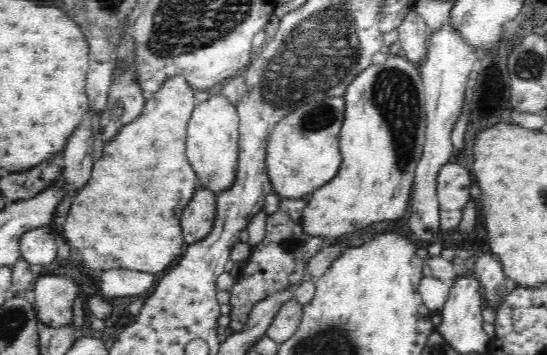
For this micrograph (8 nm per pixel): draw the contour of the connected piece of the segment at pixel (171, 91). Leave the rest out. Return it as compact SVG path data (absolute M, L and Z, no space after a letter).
M182 76L166 77L145 99L141 113L130 124L122 126L114 140L104 146L100 158L92 164L90 180L84 190L72 198L63 225L67 244L78 250L88 271L97 273L118 268L159 276L182 256L186 244L178 224L178 212L182 212L182 204L186 204L190 192L194 192L194 184L198 184L197 174L192 172L184 154L186 122L195 105L194 91Z

